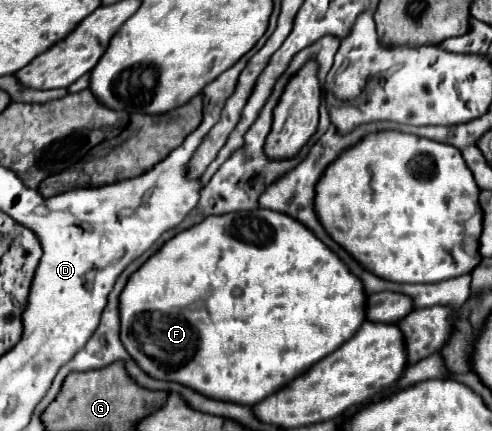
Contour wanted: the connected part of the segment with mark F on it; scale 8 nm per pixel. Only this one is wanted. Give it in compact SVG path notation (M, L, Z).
M258 208L252 212L208 216L194 228L184 230L168 240L140 270L136 270L120 296L120 338L130 356L152 378L192 384L192 388L196 388L198 392L208 392L210 396L216 396L216 400L236 400L236 404L254 406L290 384L300 374L308 372L316 362L348 342L366 322L366 306L368 294L364 290L364 284L360 284L360 278L354 276L342 262L342 258L324 242L320 242L310 228L304 228L304 224L292 220L292 216L284 216L282 212L268 212Z

